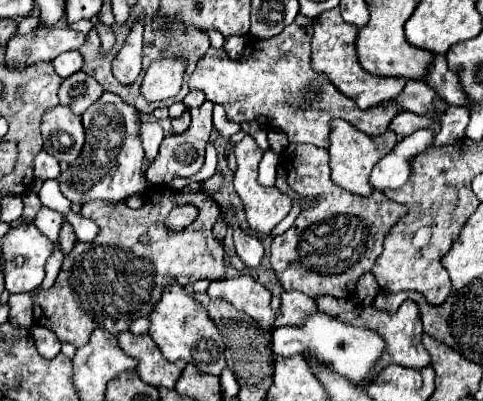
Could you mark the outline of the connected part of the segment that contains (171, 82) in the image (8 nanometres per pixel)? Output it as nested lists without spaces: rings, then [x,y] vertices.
[[[164,57],[154,61],[144,77],[144,87],[142,87],[142,95],[148,101],[162,101],[162,99],[170,99],[180,91],[182,85],[182,75],[184,75],[184,67],[186,63],[182,59],[174,59],[174,57]]]

